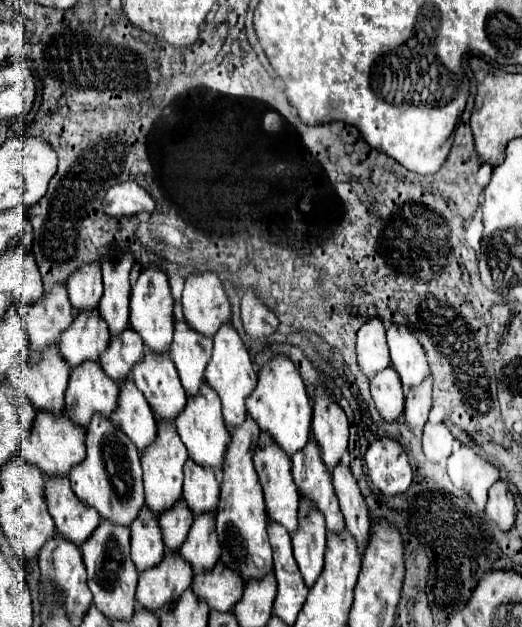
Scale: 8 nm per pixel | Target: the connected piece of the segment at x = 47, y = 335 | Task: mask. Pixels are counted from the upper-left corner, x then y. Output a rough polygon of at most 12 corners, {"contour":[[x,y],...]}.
{"contour":[[66,284],[20,306],[32,350],[72,324]]}

